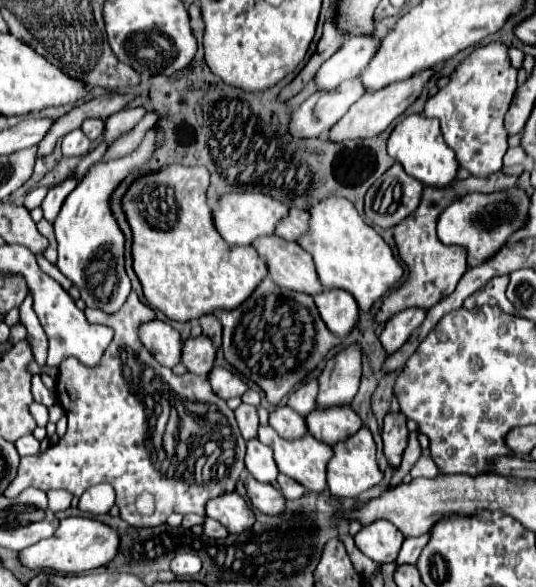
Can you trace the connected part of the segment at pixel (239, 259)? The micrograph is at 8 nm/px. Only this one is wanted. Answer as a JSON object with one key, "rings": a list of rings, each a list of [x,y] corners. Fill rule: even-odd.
{"rings":[[[168,164],[154,174],[136,178],[122,196],[122,210],[132,230],[132,268],[142,284],[144,298],[152,308],[162,310],[170,320],[188,322],[212,310],[234,310],[240,306],[268,274],[266,262],[252,246],[230,246],[216,232],[206,202],[210,174],[202,166],[186,168]]]}

